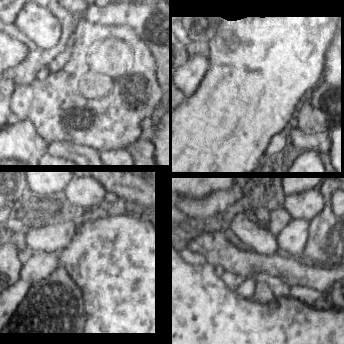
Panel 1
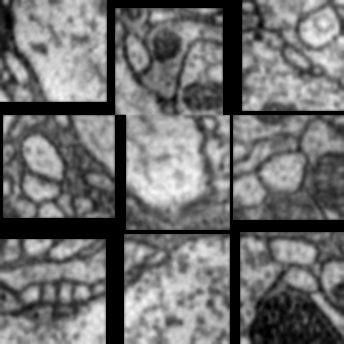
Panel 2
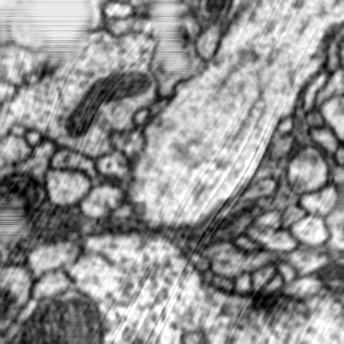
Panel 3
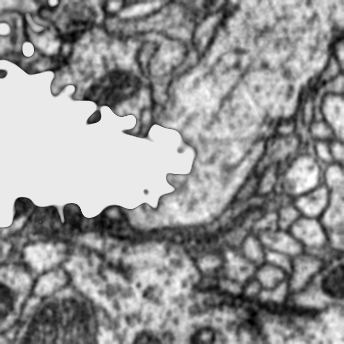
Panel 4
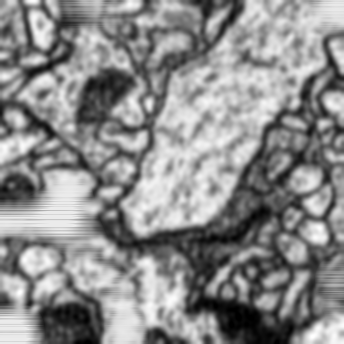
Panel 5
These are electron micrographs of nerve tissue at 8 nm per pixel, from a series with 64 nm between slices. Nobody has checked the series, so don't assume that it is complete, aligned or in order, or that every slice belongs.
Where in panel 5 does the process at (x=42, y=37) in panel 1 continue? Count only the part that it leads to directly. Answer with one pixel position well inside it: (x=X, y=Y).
(x=44, y=33)

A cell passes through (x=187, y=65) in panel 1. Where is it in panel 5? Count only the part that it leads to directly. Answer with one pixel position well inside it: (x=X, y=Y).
(x=217, y=18)

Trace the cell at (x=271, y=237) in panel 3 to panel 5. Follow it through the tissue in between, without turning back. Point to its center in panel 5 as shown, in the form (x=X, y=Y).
(x=289, y=245)

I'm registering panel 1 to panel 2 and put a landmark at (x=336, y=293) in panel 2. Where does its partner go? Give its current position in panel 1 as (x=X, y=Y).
(x=2, y=282)

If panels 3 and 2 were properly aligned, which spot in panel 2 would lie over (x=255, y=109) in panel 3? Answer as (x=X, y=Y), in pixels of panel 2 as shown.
(x=83, y=96)

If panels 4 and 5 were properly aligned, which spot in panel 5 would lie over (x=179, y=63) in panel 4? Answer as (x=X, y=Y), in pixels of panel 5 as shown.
(x=181, y=60)

